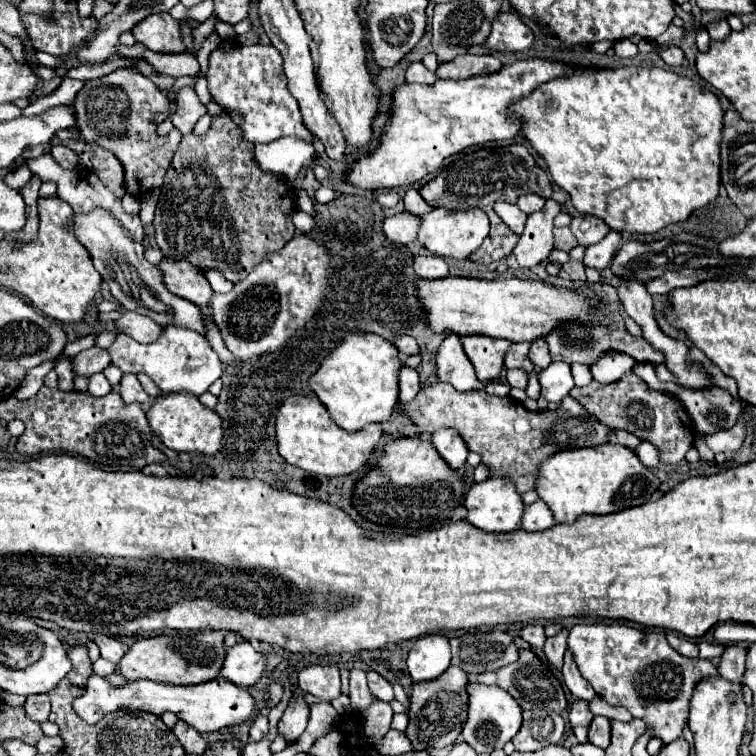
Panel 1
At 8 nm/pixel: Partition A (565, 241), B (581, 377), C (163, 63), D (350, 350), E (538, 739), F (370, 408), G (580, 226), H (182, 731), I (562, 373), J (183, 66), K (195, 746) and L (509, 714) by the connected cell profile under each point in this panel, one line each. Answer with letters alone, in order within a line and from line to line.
A
B
C J
D F
E
G
H K
I
L

